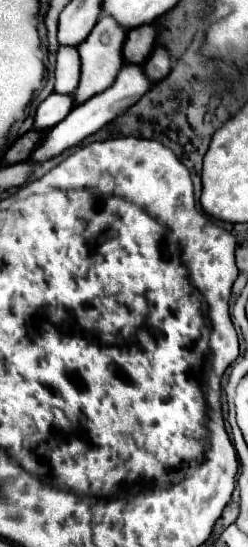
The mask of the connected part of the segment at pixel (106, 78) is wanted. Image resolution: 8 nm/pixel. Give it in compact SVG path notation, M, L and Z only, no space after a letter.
M104 16L96 22L96 26L92 28L90 36L78 46L78 54L80 54L80 84L78 88L74 90L74 104L84 104L88 98L104 92L106 88L110 88L110 84L114 82L116 74L120 72L122 68L122 58L120 58L120 50L122 50L122 44L124 44L124 38L126 38L126 30L122 30L120 26L116 28L114 22Z

